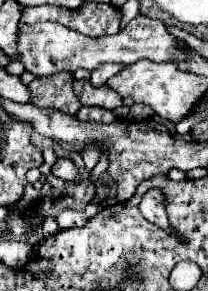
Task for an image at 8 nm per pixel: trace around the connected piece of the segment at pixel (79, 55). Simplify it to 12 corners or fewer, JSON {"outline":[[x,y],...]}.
{"outline":[[136,16],[88,38],[56,22],[18,24],[16,52],[34,76],[106,62],[184,60],[160,20]]}

